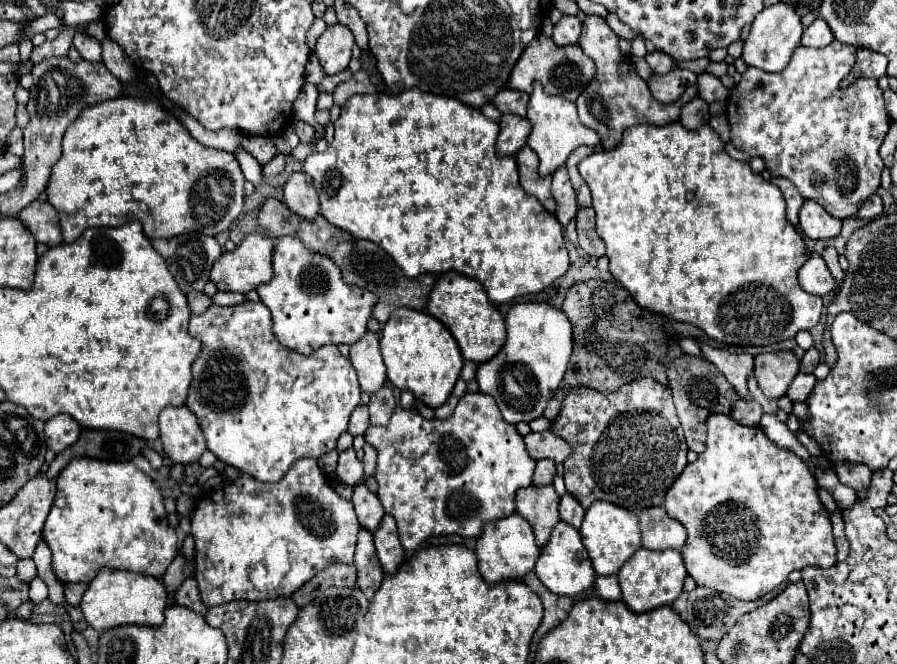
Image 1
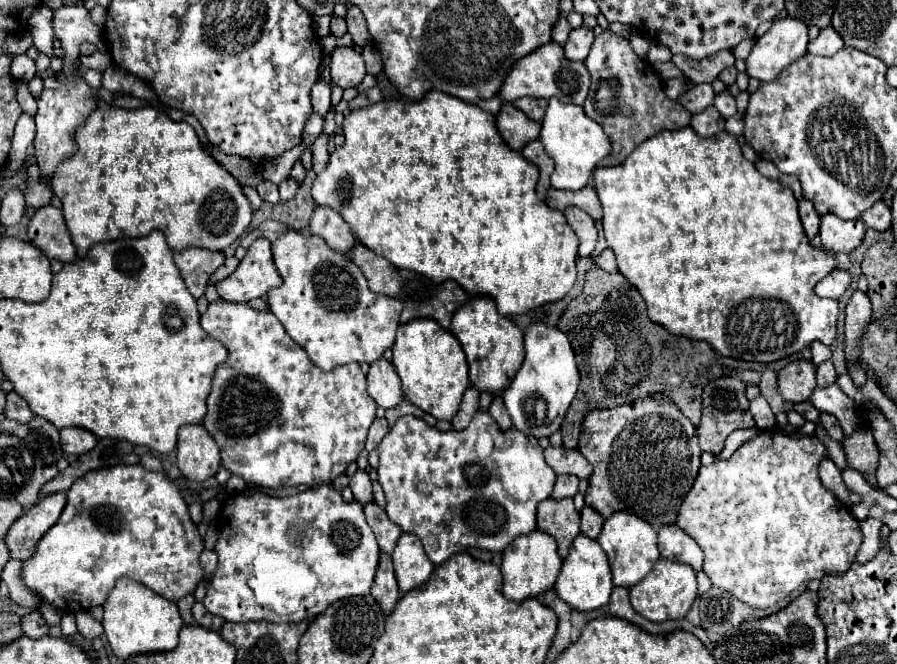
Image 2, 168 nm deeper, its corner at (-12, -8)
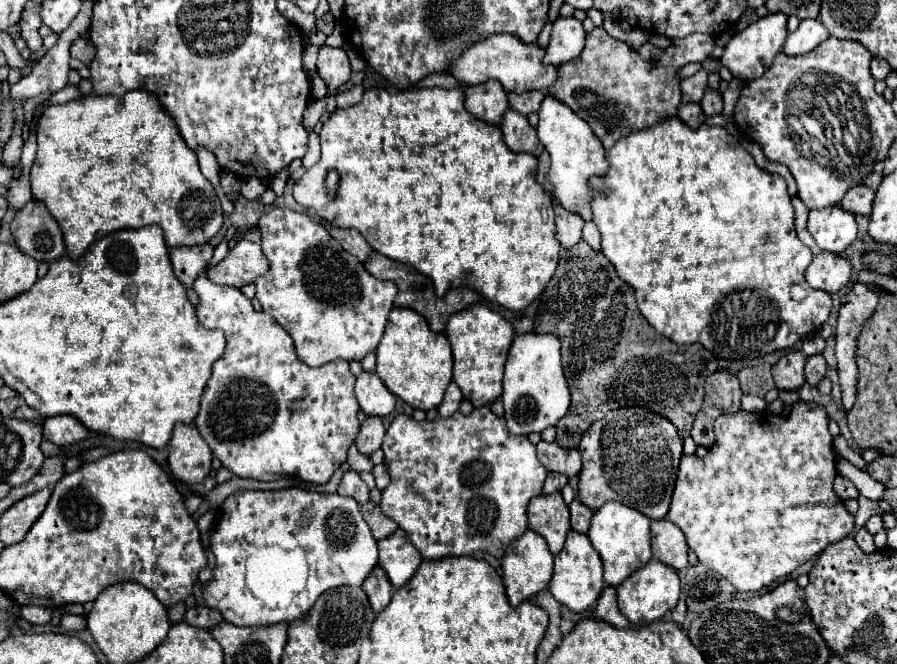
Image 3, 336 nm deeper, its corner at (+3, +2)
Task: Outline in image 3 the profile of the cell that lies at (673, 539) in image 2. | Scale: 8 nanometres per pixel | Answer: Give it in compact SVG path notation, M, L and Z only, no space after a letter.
M651 520L651 550L655 560L677 570L687 568L687 540L671 520Z

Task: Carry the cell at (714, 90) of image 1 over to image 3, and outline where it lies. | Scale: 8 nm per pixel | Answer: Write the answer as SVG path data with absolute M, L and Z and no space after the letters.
M707 88L705 90L705 96L701 100L701 108L707 116L713 116L713 114L719 114L723 110L723 100L721 100L721 94L717 90L711 90Z

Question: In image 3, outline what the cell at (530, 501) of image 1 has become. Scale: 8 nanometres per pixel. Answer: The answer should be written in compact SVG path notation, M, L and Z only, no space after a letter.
M553 492L549 496L535 496L529 502L529 528L539 532L553 554L557 554L569 532L569 508L561 498L561 492Z

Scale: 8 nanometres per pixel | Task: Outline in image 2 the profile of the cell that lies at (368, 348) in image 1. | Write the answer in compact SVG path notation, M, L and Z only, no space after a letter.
M384 358L372 362L366 378L368 378L368 394L378 406L396 408L402 402L404 396L400 388L400 378L392 362L386 362Z

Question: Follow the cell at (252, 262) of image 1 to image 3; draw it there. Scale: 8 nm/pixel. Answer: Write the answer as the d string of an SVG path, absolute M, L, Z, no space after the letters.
M249 230L235 248L213 268L209 268L209 280L217 284L227 284L233 288L243 288L251 284L255 278L263 276L269 270L269 262L261 252L261 236L259 230Z

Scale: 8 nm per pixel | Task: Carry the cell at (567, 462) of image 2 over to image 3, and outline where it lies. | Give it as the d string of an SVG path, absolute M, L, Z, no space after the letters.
M539 442L537 458L549 472L561 472L565 476L577 476L581 470L581 456L575 448L561 448L555 442Z

